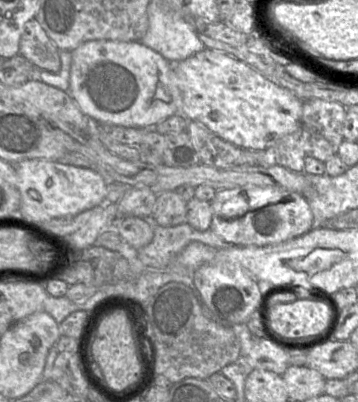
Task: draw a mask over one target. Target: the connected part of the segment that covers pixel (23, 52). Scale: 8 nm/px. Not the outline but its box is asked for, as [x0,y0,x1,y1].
[19,19,61,73]

